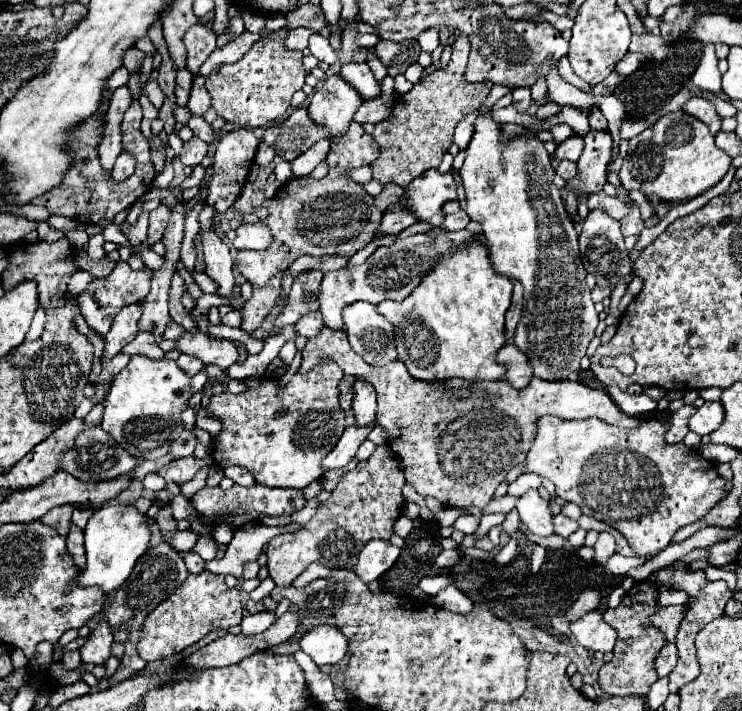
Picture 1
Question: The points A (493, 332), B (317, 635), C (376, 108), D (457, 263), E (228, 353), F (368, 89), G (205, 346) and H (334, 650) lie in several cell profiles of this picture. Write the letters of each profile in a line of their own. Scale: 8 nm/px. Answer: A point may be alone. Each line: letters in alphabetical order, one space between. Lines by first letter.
A D
B H
C
E G
F

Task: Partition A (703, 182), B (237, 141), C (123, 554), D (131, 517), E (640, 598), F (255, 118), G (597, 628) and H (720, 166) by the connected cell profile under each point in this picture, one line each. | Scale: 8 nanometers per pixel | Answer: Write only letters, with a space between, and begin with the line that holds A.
A H
B
C D
E
F
G

